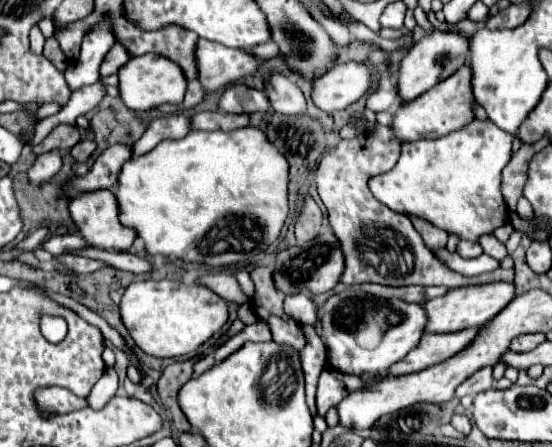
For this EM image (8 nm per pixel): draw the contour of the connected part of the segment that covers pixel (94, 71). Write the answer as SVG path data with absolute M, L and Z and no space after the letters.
M106 19L92 33L88 33L84 37L80 59L74 65L68 65L64 71L70 91L76 91L84 85L92 85L100 79L98 77L100 63L102 63L104 55L110 51L110 47L114 45L114 41L116 39L114 39L114 35L110 31L110 23Z

